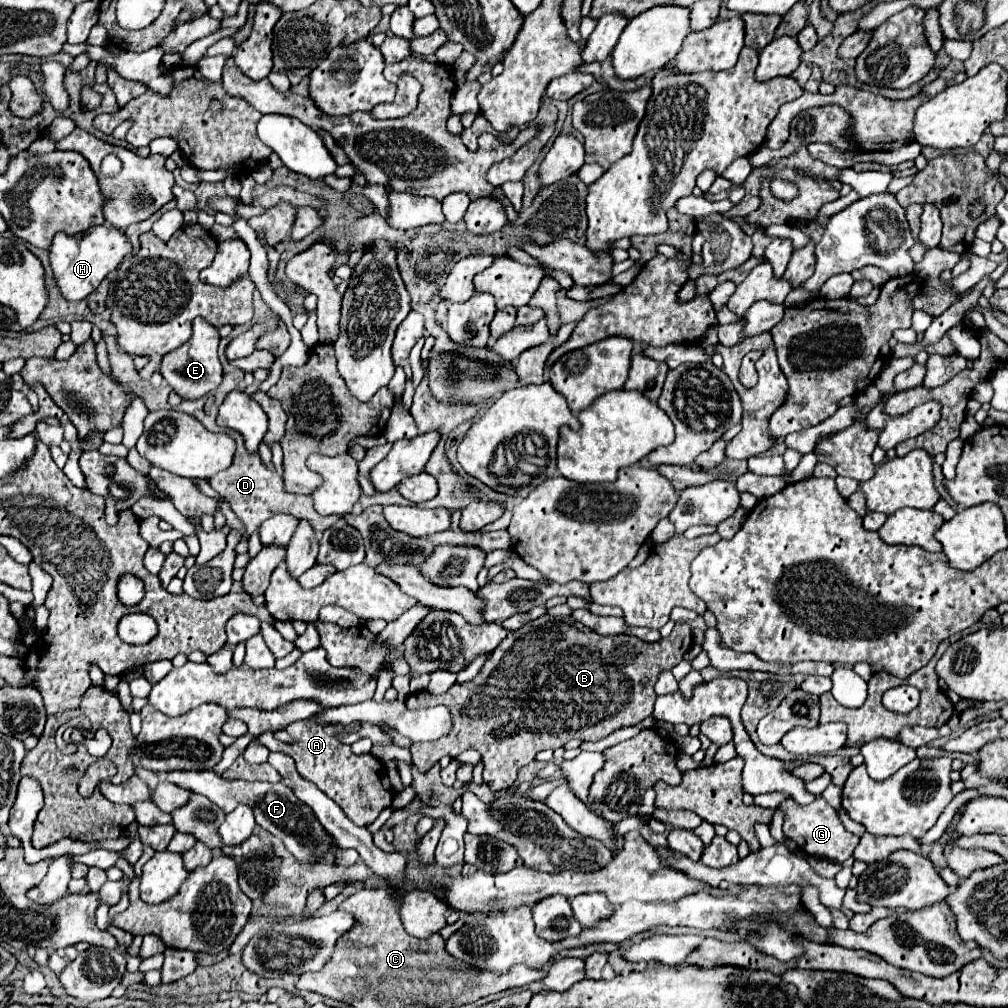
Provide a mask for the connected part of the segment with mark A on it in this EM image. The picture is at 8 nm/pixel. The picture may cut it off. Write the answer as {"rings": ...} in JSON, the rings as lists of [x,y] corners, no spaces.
{"rings":[[[312,716],[308,720],[292,722],[288,726],[288,734],[294,738],[292,744],[278,742],[268,732],[262,734],[258,740],[264,746],[268,746],[268,750],[272,750],[272,752],[276,750],[276,752],[284,752],[284,754],[292,756],[302,778],[314,782],[320,790],[324,790],[326,796],[330,796],[354,824],[368,826],[376,820],[376,816],[380,814],[382,808],[390,806],[392,786],[390,786],[388,774],[386,774],[386,768],[378,758],[374,758],[372,754],[358,756],[350,750],[349,745],[344,745],[338,740],[340,734],[360,730],[360,726],[362,726],[360,722],[352,722],[352,724],[316,724],[314,716]]]}

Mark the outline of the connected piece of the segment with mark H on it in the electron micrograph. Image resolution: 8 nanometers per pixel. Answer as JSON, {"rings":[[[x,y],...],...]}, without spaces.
{"rings":[[[112,224],[92,226],[78,236],[68,236],[64,232],[58,232],[50,246],[50,262],[62,296],[70,302],[86,298],[100,286],[100,282],[108,276],[108,272],[118,268],[122,258],[130,252],[132,252],[132,244],[128,236]]]}

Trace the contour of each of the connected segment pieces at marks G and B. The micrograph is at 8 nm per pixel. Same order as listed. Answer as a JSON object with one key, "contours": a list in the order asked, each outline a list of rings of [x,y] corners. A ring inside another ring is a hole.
{"contours":[[[[820,796],[808,806],[800,806],[792,798],[788,798],[778,806],[778,810],[784,814],[786,836],[790,836],[798,844],[798,848],[806,850],[810,856],[826,858],[826,860],[832,860],[832,862],[844,862],[860,842],[860,836],[848,832],[844,828],[844,824],[840,822],[838,812]]],[[[544,614],[520,630],[508,632],[472,682],[454,684],[438,696],[430,692],[408,696],[408,708],[444,704],[456,712],[448,736],[432,744],[412,744],[412,762],[426,772],[446,754],[454,758],[468,748],[476,748],[484,758],[484,782],[490,790],[512,786],[518,770],[530,764],[538,752],[562,748],[572,738],[594,742],[616,728],[652,716],[658,674],[676,666],[690,646],[692,630],[688,622],[676,622],[668,638],[650,644],[628,634],[600,636],[594,630],[582,630],[570,618],[556,620]],[[470,704],[478,706],[478,716],[466,712]]]]}

